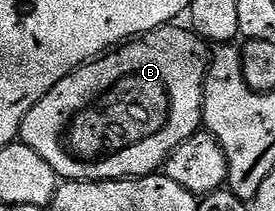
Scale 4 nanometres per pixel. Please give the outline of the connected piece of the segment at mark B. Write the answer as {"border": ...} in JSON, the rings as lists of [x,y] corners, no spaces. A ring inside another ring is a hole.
{"border":[[[179,26],[159,27],[156,31],[149,31],[146,35],[140,35],[124,42],[92,59],[91,62],[83,64],[82,67],[78,67],[73,73],[69,73],[69,77],[57,81],[57,85],[53,85],[53,89],[49,89],[49,93],[45,93],[45,97],[41,97],[41,101],[37,101],[37,105],[33,105],[33,109],[29,109],[25,121],[19,127],[21,142],[29,145],[29,149],[33,149],[33,153],[41,153],[41,157],[45,157],[45,161],[49,161],[49,165],[53,165],[53,169],[63,181],[130,179],[141,175],[156,174],[166,164],[173,149],[177,149],[177,145],[189,141],[189,137],[193,137],[196,131],[200,130],[203,122],[203,83],[207,80],[209,59],[205,51],[203,55],[204,40],[200,39],[194,30],[188,29],[186,26],[184,26],[185,28]]]}

